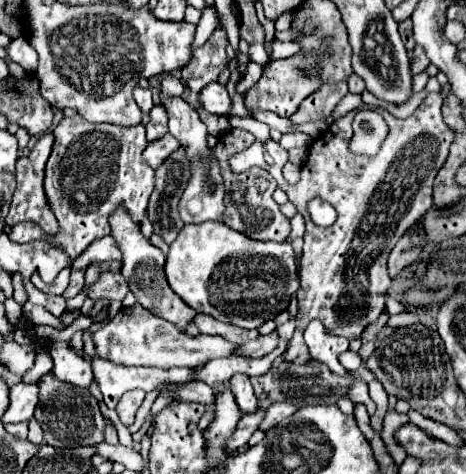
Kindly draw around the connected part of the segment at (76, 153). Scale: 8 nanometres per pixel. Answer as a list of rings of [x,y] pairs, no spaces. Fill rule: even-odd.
[[[63,117],[53,131],[55,145],[45,167],[45,197],[53,209],[59,231],[46,235],[35,223],[19,223],[10,232],[10,239],[17,243],[47,240],[62,247],[73,262],[89,243],[99,237],[111,235],[109,217],[117,207],[125,207],[131,219],[141,225],[149,195],[155,185],[155,171],[143,161],[141,153],[147,147],[143,123],[135,129],[119,129],[117,125],[91,125],[83,117]]]

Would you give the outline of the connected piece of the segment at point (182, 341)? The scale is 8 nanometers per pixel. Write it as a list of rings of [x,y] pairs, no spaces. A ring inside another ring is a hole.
[[[139,303],[133,307],[123,307],[115,317],[103,321],[101,329],[93,333],[95,351],[101,359],[109,359],[115,365],[127,367],[197,367],[217,357],[229,357],[235,351],[235,345],[223,341],[221,337],[199,335],[189,337],[187,333],[179,333],[171,323],[147,313]]]

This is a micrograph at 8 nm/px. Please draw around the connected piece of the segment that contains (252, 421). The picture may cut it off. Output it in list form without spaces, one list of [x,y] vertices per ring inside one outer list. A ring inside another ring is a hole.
[[[257,409],[255,413],[241,415],[241,419],[239,419],[239,423],[237,423],[237,429],[233,431],[233,437],[223,445],[223,449],[225,449],[227,455],[233,453],[233,451],[237,451],[239,447],[247,445],[247,441],[251,439],[251,435],[257,431],[259,421],[263,419],[263,413],[265,413],[263,409]]]

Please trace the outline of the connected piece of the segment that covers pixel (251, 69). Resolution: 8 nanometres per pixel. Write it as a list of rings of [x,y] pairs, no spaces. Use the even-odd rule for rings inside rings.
[[[250,61],[247,66],[247,73],[245,74],[245,77],[243,77],[243,79],[241,79],[236,85],[236,91],[239,94],[245,93],[260,79],[263,69],[263,66],[260,64]]]

